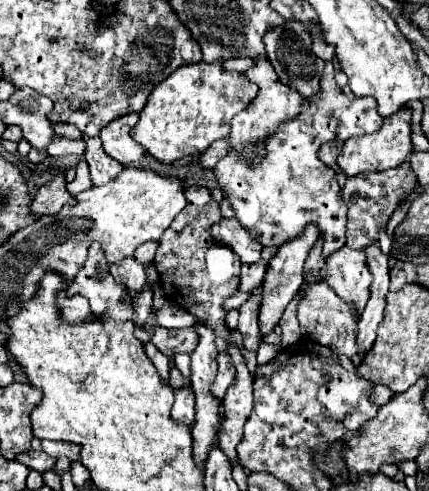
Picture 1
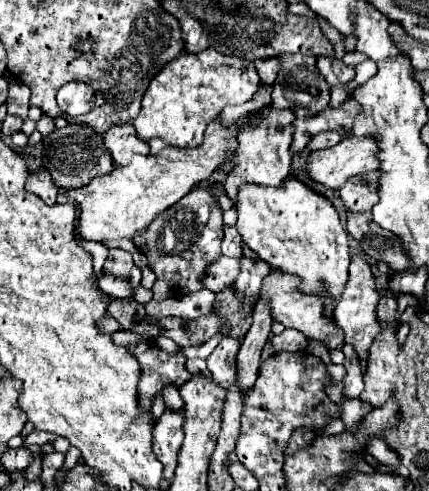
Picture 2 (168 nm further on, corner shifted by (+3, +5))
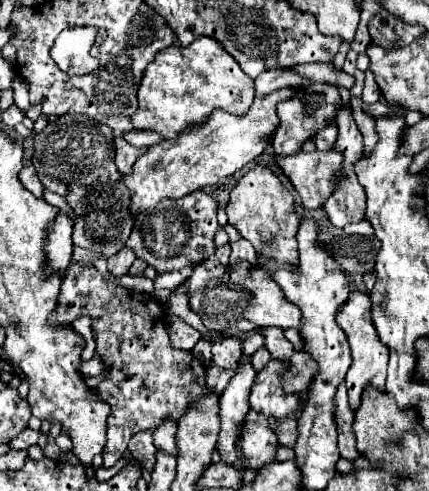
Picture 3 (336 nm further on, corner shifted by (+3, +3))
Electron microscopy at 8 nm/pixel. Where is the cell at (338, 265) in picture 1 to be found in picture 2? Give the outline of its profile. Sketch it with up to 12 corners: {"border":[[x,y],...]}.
{"border":[[353,256],[333,318],[363,370],[377,336],[371,264]]}

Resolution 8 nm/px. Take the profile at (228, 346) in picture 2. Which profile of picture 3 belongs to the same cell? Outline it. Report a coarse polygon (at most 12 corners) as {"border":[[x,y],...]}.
{"border":[[241,340],[213,342],[213,362],[221,368],[237,368]]}

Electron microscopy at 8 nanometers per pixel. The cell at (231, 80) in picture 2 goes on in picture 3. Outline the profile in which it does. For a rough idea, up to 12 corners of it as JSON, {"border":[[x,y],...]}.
{"border":[[209,36],[143,70],[137,130],[175,138],[255,86]]}

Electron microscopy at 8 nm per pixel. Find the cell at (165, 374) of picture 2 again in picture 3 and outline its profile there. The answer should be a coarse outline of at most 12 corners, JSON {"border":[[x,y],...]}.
{"border":[[73,262],[51,326],[89,316],[103,466],[205,396],[163,308]]}

